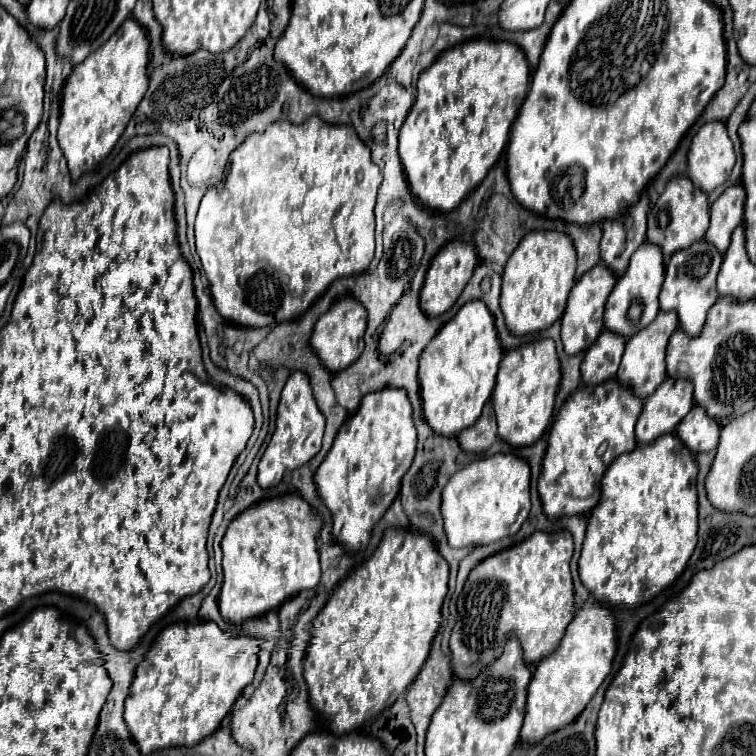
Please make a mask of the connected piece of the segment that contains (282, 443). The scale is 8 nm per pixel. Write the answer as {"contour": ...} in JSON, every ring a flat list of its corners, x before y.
{"contour":[[294,371,282,389,276,431,258,465,258,485,264,489,274,487,282,481,284,473,294,471,294,469,302,467,304,463,308,463,320,451,322,433,324,433,324,415,320,413,316,399,312,395,310,379,308,379,308,375,304,375,304,371]]}

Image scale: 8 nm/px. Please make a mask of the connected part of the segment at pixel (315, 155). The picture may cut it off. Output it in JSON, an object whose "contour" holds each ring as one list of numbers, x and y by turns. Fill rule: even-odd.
{"contour":[[308,117,304,123,294,125,290,121,276,121,266,127,262,133,252,133,240,147,236,147,230,155,230,165,224,175,222,187,220,189,210,189,206,197,200,203,198,217,196,217,196,253,200,257,202,269,210,281,210,291,212,299,216,303,216,311,230,323,236,323,240,327,268,327,284,321,292,321,298,315,302,315,326,289,332,281,348,275,356,275,368,269,368,265,374,259,374,203,376,203,376,191,382,183,382,175,378,167,372,163,372,153,370,147,358,137,354,127,350,125,328,125,320,117],[276,249,276,253,284,253,282,257,276,255,276,261,284,259,286,263,286,273,280,273,278,269,272,271,270,275,270,251]]}

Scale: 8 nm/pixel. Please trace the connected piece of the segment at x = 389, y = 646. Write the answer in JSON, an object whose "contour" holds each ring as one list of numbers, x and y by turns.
{"contour":[[410,527,386,529,372,557,336,585,332,597,312,621,312,639,304,659,310,705,330,719,330,731,334,735,346,735,352,733,352,729,358,729,366,719,390,707,416,679,440,627,440,609,446,591,448,563,438,553,430,535,420,535,420,531]]}

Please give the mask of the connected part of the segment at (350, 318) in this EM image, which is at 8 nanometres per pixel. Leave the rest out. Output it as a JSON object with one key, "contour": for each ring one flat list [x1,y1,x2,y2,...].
{"contour":[[346,297,346,299,336,301,326,313,320,315,320,319,314,325,310,345,316,351,316,355,322,359,324,367,336,373,340,369,350,367,360,357,364,349,364,333,366,333,366,311,360,305,360,301]]}

